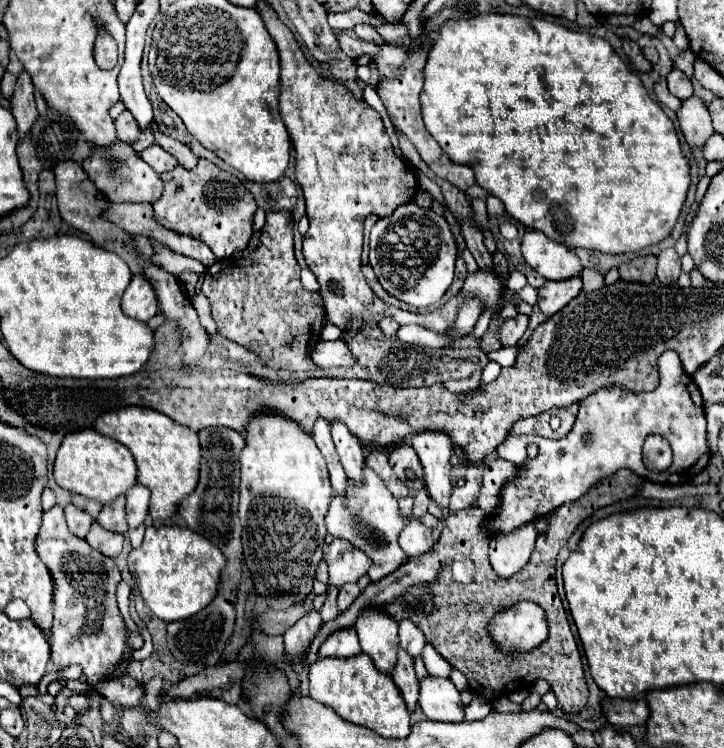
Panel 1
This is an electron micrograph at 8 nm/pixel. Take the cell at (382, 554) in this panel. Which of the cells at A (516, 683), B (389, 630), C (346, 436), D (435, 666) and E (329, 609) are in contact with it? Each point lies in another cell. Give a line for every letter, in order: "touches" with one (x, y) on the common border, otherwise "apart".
A: touches (391, 572)
B: apart
C: touches (362, 476)
D: apart
E: apart

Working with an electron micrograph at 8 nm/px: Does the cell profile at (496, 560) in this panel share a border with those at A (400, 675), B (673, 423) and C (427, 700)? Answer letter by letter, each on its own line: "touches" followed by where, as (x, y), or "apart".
A: apart
B: touches (514, 529)
C: apart

